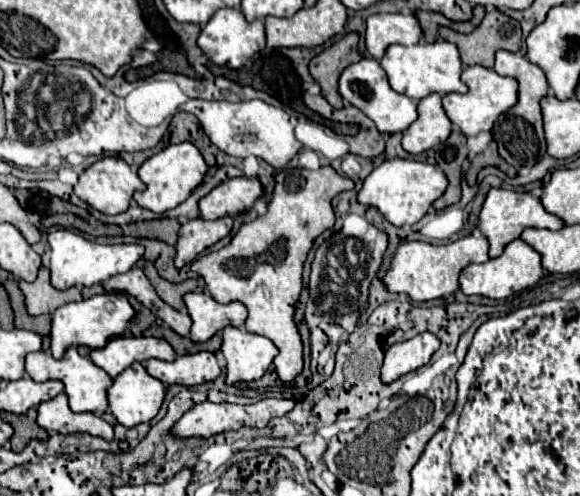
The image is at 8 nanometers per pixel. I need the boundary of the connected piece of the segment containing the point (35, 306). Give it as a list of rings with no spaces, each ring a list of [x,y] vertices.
[[[44,266],[40,268],[38,278],[34,282],[20,282],[20,290],[26,296],[26,308],[28,308],[28,314],[32,316],[54,314],[58,306],[82,300],[82,294],[78,288],[70,288],[64,292],[56,290],[50,284],[50,270]]]

